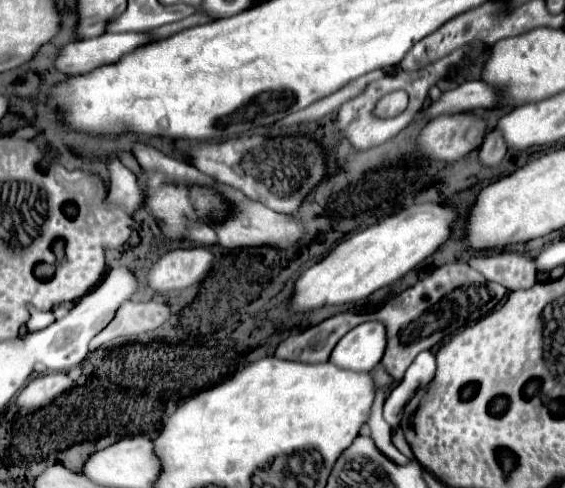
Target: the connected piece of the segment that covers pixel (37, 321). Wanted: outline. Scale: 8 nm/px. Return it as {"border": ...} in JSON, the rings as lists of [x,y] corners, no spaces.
{"border":[[[32,309],[32,317],[30,317],[30,321],[26,323],[26,327],[28,327],[30,331],[36,331],[36,329],[48,327],[52,321],[54,321],[54,315],[52,315],[52,313],[42,313],[42,311]]]}

